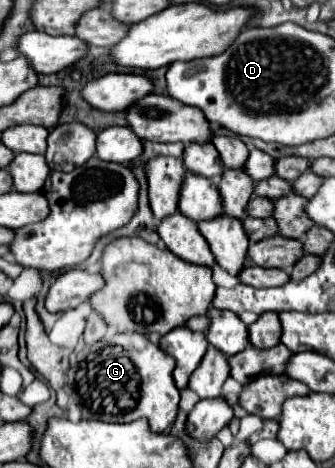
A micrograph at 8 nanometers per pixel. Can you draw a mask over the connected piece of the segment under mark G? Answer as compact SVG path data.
M119 334L115 338L97 342L71 358L69 374L75 376L69 380L69 392L71 398L77 402L77 406L81 408L83 418L95 418L105 422L133 422L145 416L149 420L151 432L161 434L175 422L179 410L179 390L171 378L173 368L175 368L175 360L169 354L163 354L163 350L151 344L145 336L131 334L129 342L123 346L123 334Z

